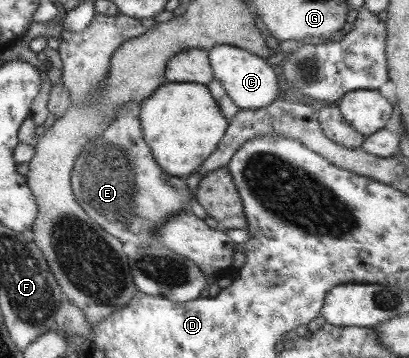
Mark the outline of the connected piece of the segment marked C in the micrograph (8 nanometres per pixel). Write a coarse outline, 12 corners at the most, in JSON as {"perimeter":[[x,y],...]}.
{"perimeter":[[230,45],[207,59],[238,110],[278,99],[272,61]]}

